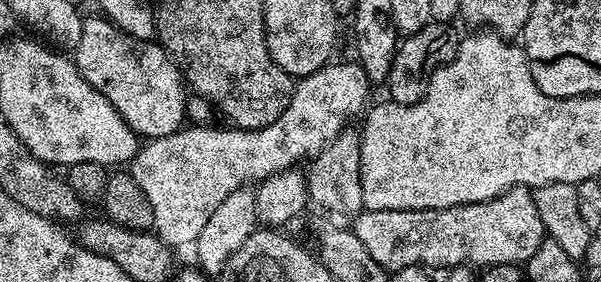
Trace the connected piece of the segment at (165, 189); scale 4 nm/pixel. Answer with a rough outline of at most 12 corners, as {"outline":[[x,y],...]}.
{"outline":[[359,63],[295,82],[270,127],[154,137],[130,162],[169,247],[369,104]]}

